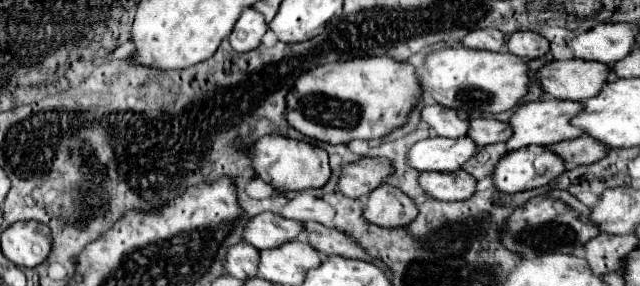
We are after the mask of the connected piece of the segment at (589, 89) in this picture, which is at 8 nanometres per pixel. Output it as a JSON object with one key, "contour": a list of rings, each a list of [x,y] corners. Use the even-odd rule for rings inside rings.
{"contour":[[[581,59],[551,61],[537,73],[543,95],[569,101],[585,101],[595,97],[609,77],[609,65]]]}

